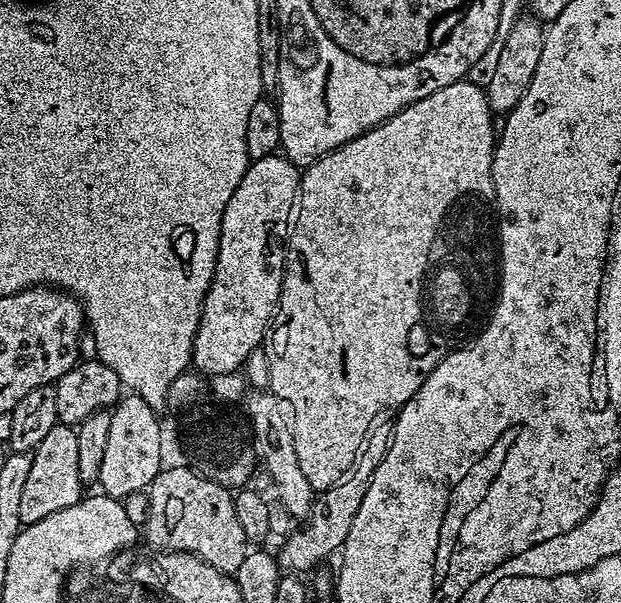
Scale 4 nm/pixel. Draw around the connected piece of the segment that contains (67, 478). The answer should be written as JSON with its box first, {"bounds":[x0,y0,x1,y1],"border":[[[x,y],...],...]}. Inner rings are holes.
{"bounds":[21,422,84,525],"border":[[[59,422],[44,436],[44,441],[40,441],[40,445],[34,448],[32,469],[29,470],[28,481],[21,494],[22,525],[44,521],[44,517],[52,517],[52,513],[60,513],[60,509],[68,509],[68,505],[76,505],[83,498],[84,484],[80,481],[77,436],[73,426]]]}

